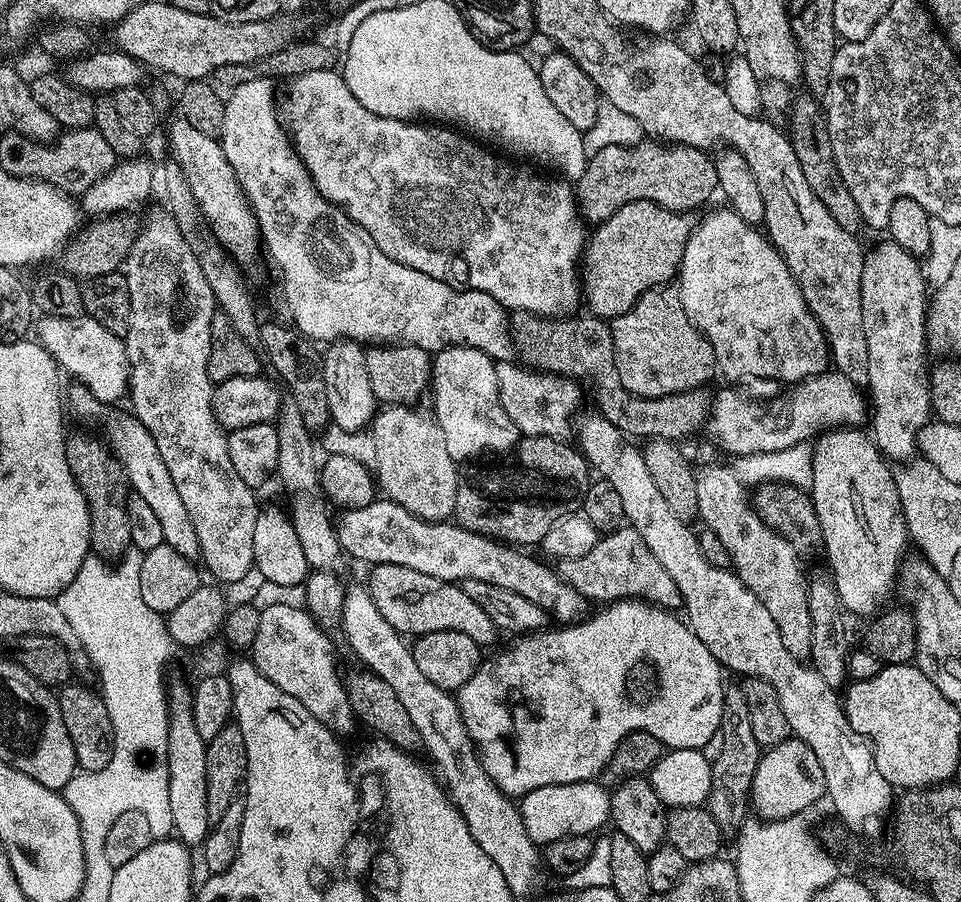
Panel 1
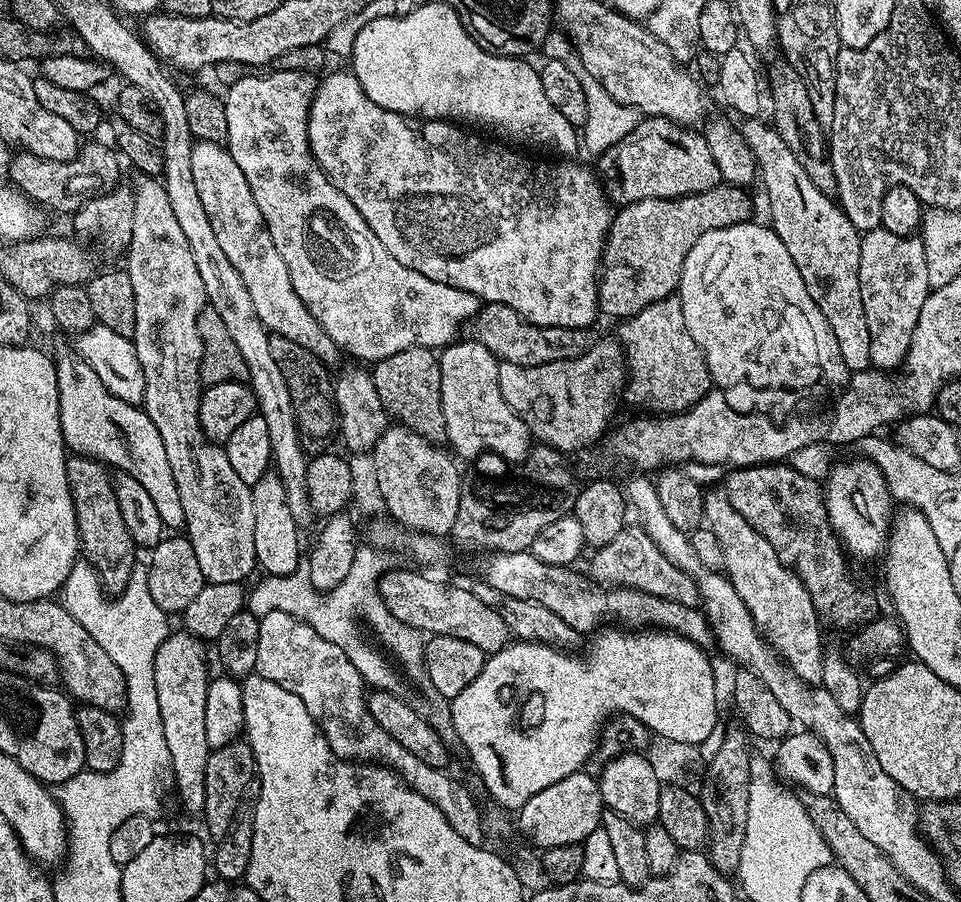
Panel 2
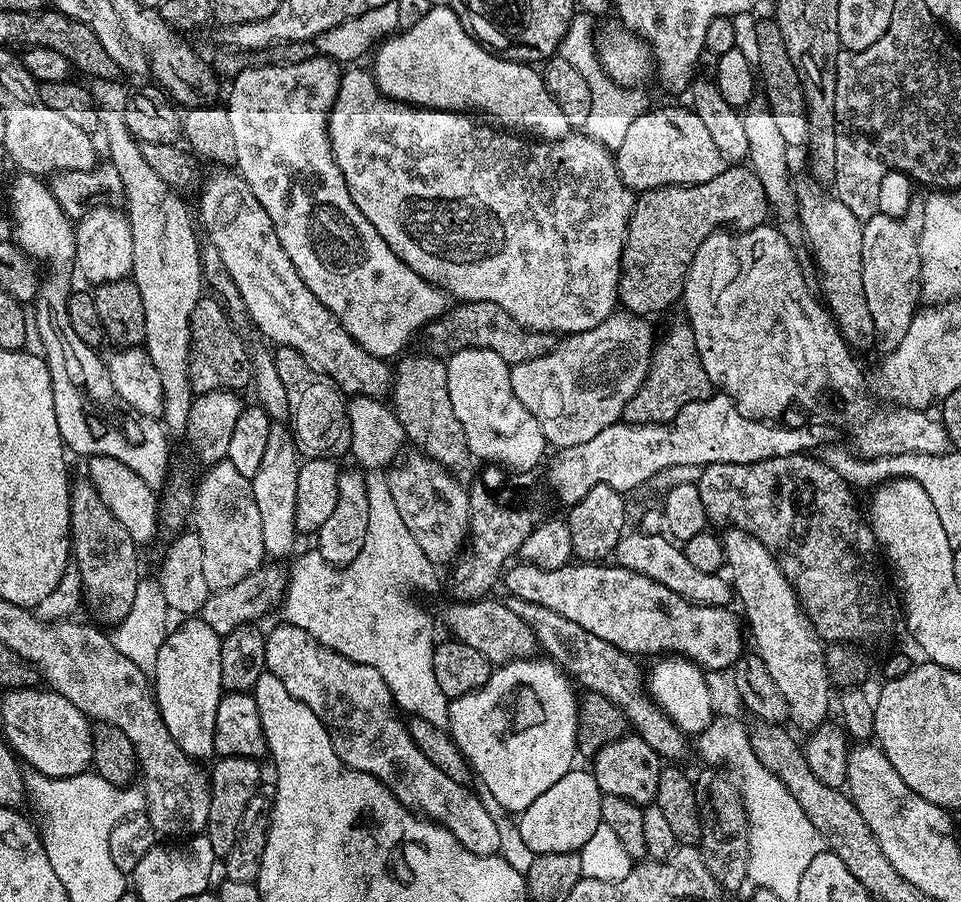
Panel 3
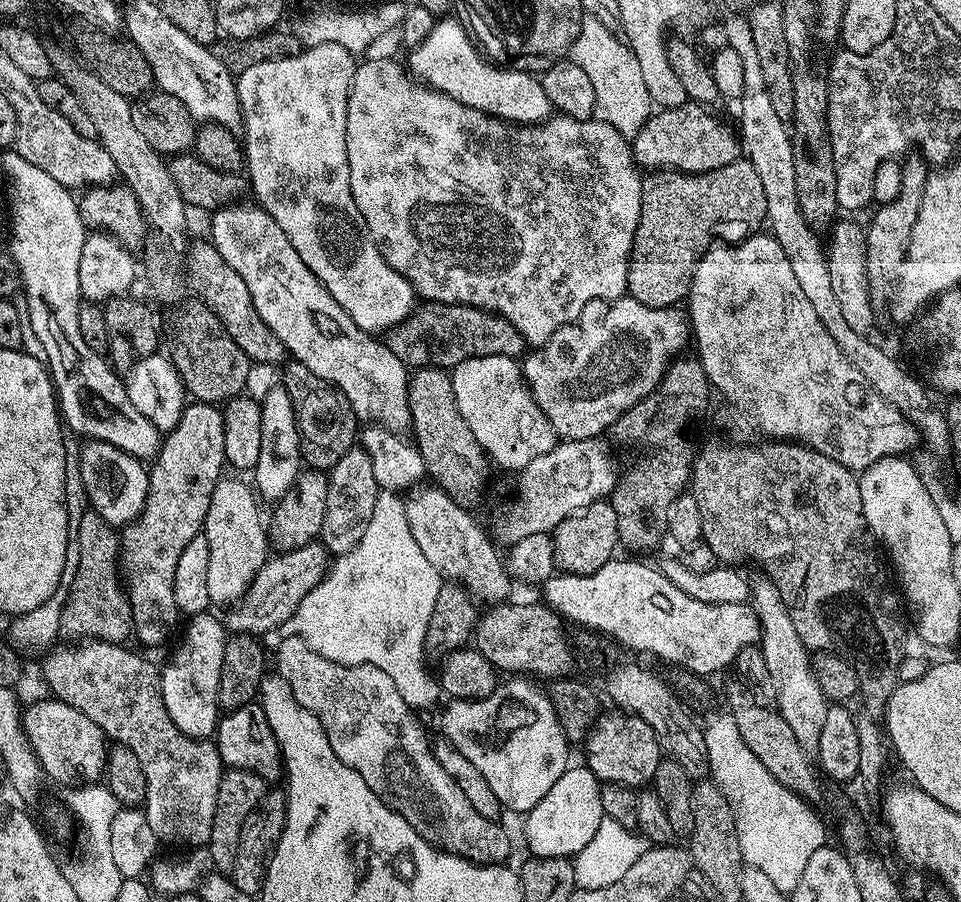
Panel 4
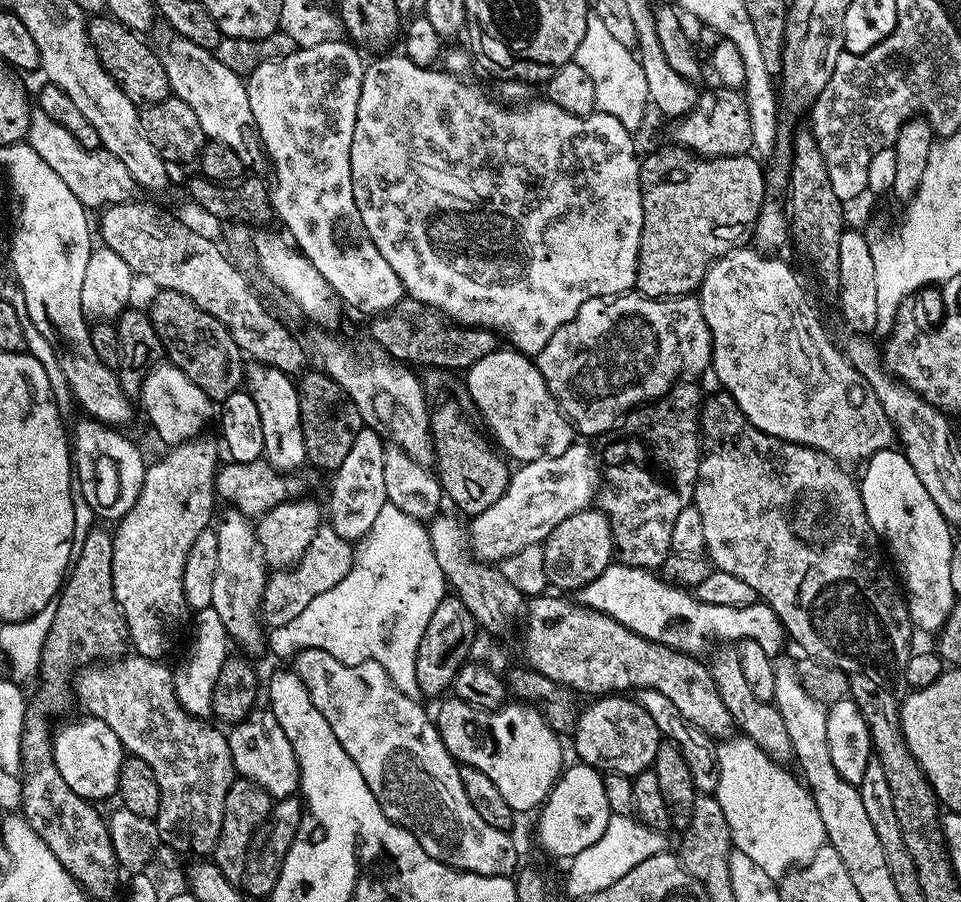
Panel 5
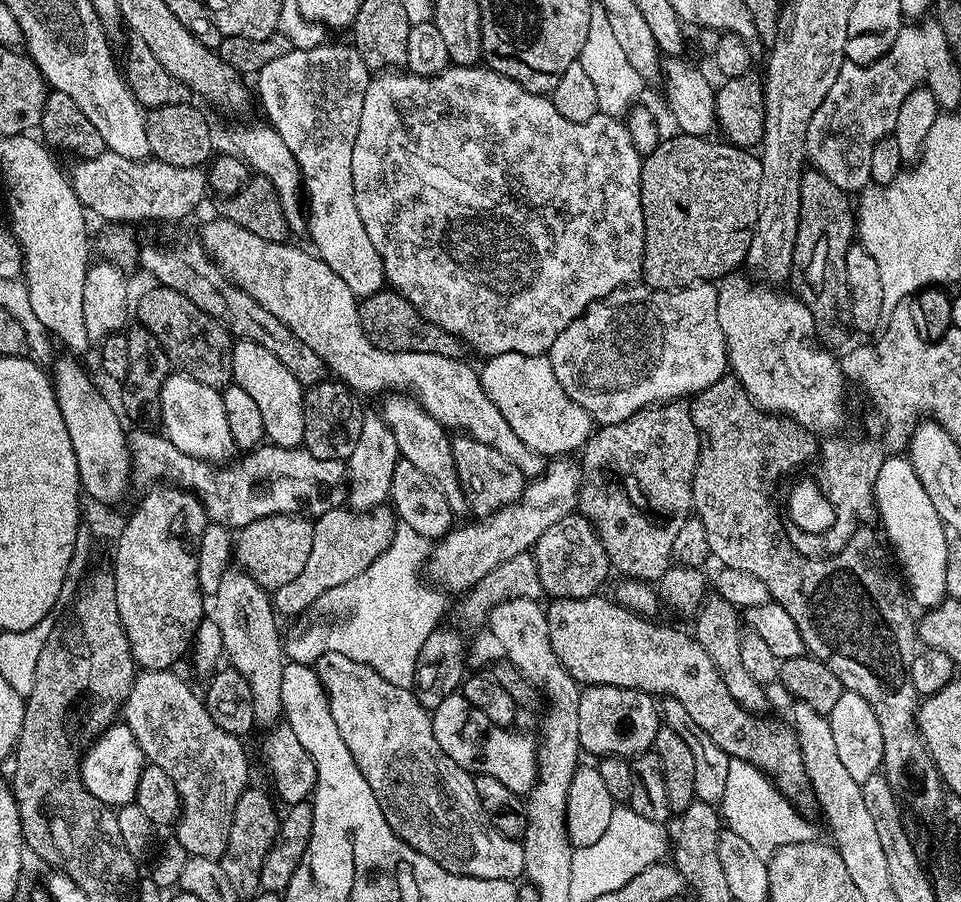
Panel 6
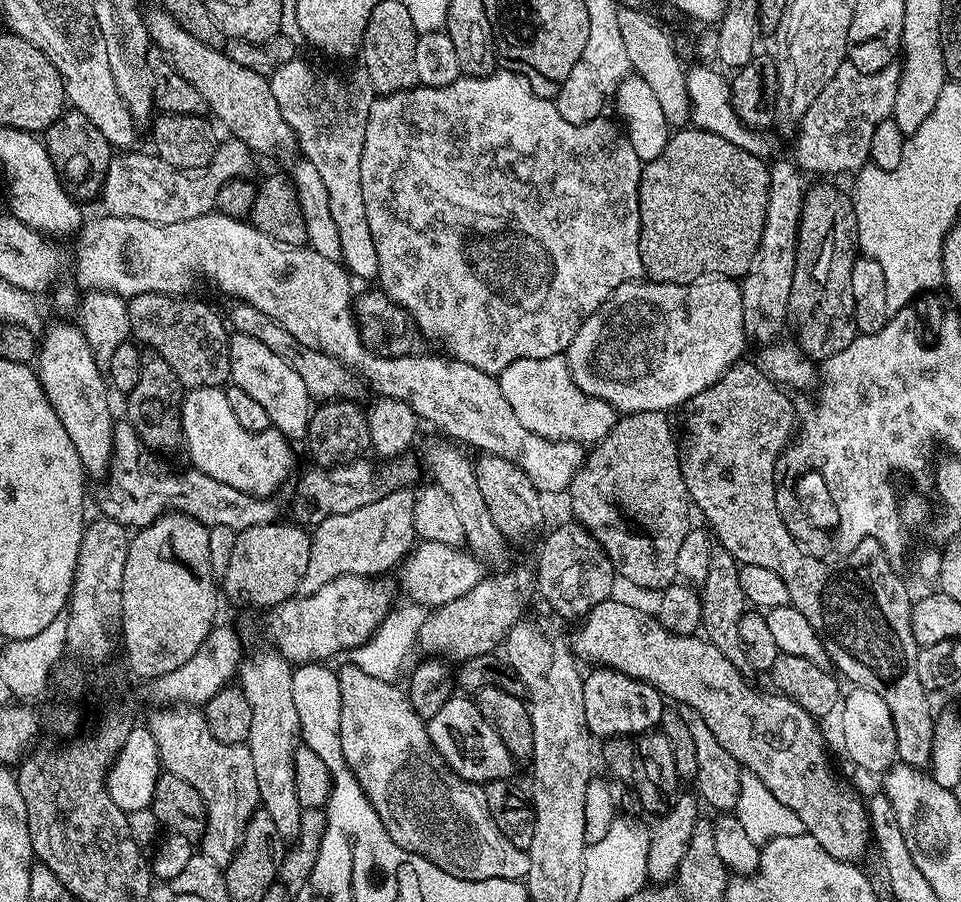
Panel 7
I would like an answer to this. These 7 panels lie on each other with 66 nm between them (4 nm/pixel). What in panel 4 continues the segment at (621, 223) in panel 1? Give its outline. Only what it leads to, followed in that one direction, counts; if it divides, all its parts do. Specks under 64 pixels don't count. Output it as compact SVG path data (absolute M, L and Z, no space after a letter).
M746 158L709 172L652 170L641 179L640 185L642 202L632 257L628 260L627 295L646 306L670 308L679 305L688 295L696 264L709 248L717 242L735 244L747 240L749 236L761 231L766 220L766 193L762 191L758 170L754 170L754 166Z

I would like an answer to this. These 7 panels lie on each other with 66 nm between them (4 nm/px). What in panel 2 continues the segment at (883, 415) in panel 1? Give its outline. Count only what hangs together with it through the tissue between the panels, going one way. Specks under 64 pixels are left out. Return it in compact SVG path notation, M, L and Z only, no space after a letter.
M882 227L864 232L860 238L858 286L862 290L862 310L866 310L866 326L870 326L871 367L876 370L899 369L910 350L910 338L914 338L914 326L918 326L922 302L926 302L930 291L923 239L915 235L892 234L890 230Z

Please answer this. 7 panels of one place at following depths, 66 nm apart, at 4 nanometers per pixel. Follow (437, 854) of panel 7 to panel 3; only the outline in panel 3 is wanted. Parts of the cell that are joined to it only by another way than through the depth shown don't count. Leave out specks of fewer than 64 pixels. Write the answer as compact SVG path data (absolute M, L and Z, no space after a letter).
M285 622L265 635L265 669L298 702L310 706L324 723L336 757L347 768L378 778L406 807L440 824L466 850L479 856L495 856L500 849L500 828L488 808L471 792L471 787L446 778L414 742L408 725L396 717L391 690L378 670L360 665L332 649L309 639L306 630Z

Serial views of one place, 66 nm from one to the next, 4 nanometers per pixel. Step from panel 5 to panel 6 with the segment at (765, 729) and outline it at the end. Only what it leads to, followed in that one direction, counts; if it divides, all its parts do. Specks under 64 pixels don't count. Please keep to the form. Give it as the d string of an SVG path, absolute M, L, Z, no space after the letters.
M719 594L709 595L700 611L696 613L694 623L696 623L694 639L710 654L710 662L718 666L718 674L722 682L726 682L726 690L730 690L730 698L734 698L734 702L738 702L738 706L742 706L748 712L767 713L768 696L764 693L767 692L765 685L754 682L754 678L750 678L750 674L742 663L742 646L740 645L742 616L736 605L722 599Z

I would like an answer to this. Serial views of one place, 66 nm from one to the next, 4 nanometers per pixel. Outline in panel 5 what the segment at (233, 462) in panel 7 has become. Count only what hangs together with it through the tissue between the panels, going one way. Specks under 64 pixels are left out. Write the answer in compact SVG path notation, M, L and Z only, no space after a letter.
M161 362L148 369L144 375L144 385L140 387L138 399L144 403L144 412L148 415L148 420L152 423L152 428L156 431L156 436L160 440L165 440L165 445L175 446L183 440L195 440L201 435L204 423L208 420L208 415L213 415L214 404L208 399L205 392L182 370L178 370L171 362Z

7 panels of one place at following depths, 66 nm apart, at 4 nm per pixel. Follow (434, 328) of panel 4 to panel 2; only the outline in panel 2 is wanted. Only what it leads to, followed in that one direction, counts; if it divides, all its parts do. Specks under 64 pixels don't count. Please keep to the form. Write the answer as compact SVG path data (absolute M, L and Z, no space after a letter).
M485 303L471 321L471 335L486 350L496 355L497 361L514 366L542 366L546 362L572 360L588 349L589 333L583 328L563 328L562 326L538 326L510 310L505 304Z

